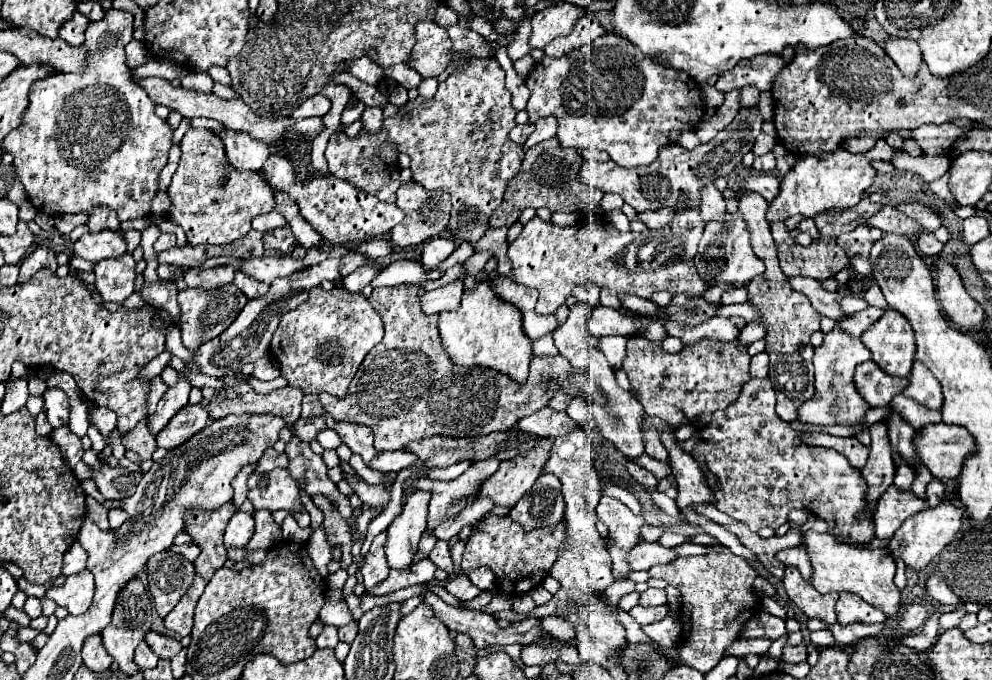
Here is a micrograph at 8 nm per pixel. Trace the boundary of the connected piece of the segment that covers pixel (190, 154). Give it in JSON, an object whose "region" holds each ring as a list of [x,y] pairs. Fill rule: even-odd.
{"region":[[[191,127],[181,141],[179,167],[171,179],[167,195],[171,199],[171,207],[165,215],[165,219],[169,219],[171,223],[177,223],[185,231],[189,245],[201,245],[201,243],[227,245],[227,243],[233,243],[251,231],[253,217],[271,213],[275,209],[275,195],[273,195],[271,187],[267,187],[267,183],[259,177],[259,173],[253,173],[253,171],[241,173],[235,167],[231,167],[231,163],[227,163],[225,151],[223,151],[223,141],[219,141],[219,137],[213,131],[195,129],[195,127]]]}

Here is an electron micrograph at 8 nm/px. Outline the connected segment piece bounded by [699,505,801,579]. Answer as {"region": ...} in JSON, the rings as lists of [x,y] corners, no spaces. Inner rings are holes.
{"region":[[[703,505],[703,507],[699,507],[699,513],[705,515],[707,519],[715,521],[715,523],[721,523],[725,529],[729,529],[731,533],[735,533],[735,535],[741,539],[741,543],[757,555],[757,559],[761,561],[761,565],[763,565],[775,579],[781,579],[783,573],[785,573],[785,565],[783,565],[781,561],[777,561],[775,553],[781,551],[781,549],[787,549],[787,547],[795,547],[795,545],[799,545],[799,541],[801,541],[801,529],[797,529],[797,531],[787,531],[783,537],[763,539],[763,537],[759,537],[757,533],[749,531],[743,523],[733,521],[729,515],[723,515],[723,513],[721,513],[717,507],[713,507],[713,505]]]}

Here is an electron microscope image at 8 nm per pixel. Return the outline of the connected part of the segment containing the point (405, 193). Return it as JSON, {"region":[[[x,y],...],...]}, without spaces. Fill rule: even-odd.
{"region":[[[409,181],[397,189],[397,207],[405,213],[405,219],[391,231],[391,241],[397,247],[415,247],[439,235],[449,221],[449,195],[445,191],[425,191],[419,183]]]}

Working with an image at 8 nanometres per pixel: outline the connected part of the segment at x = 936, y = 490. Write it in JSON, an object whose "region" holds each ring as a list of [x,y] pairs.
{"region":[[[931,479],[931,483],[927,485],[927,503],[929,503],[929,507],[935,507],[943,501],[943,491],[945,491],[943,483],[939,479]]]}

